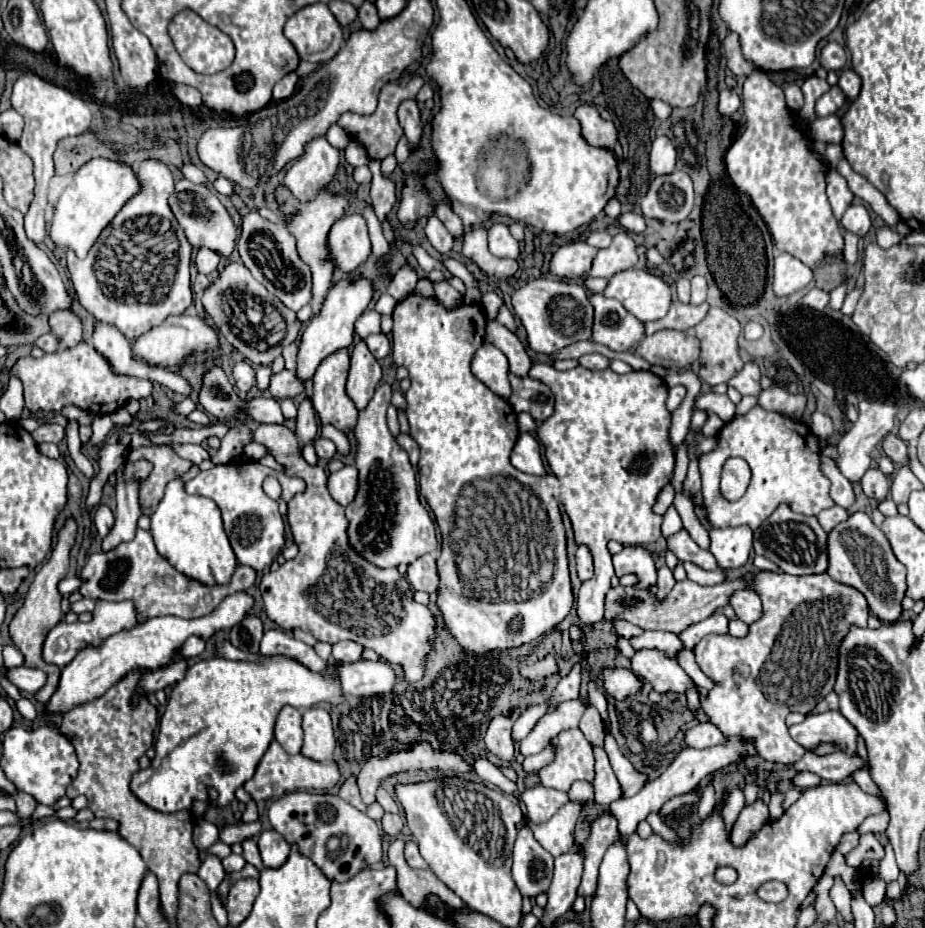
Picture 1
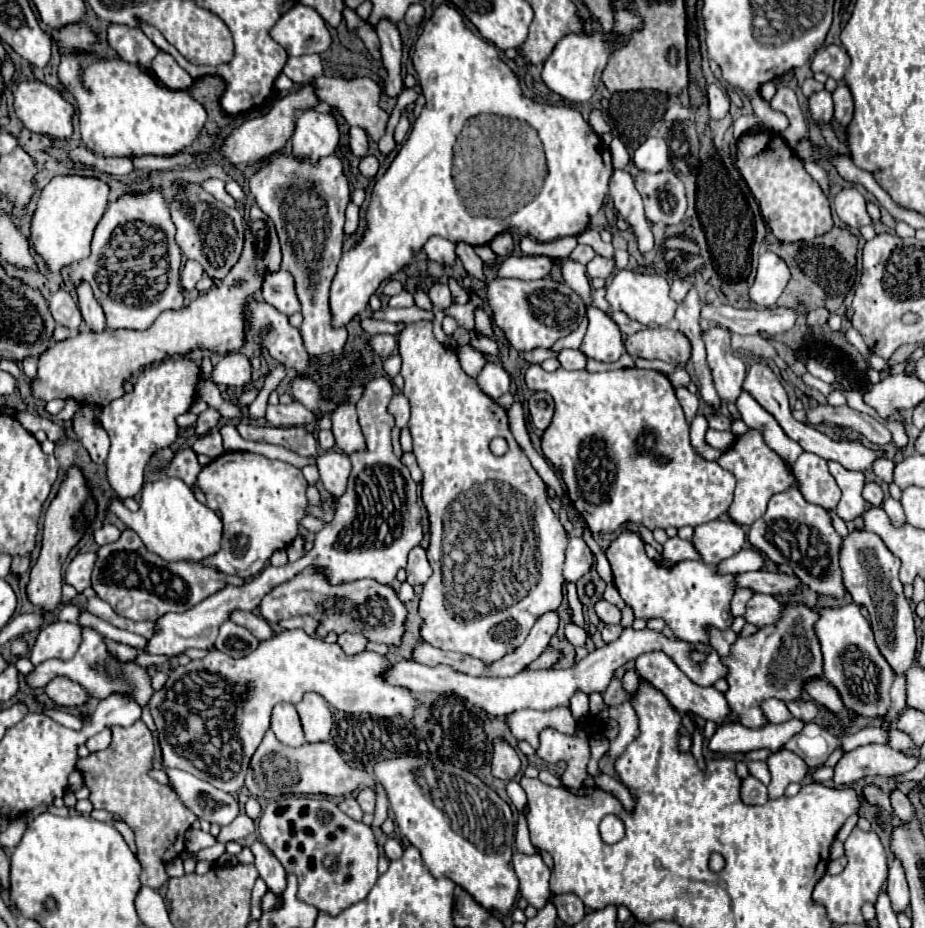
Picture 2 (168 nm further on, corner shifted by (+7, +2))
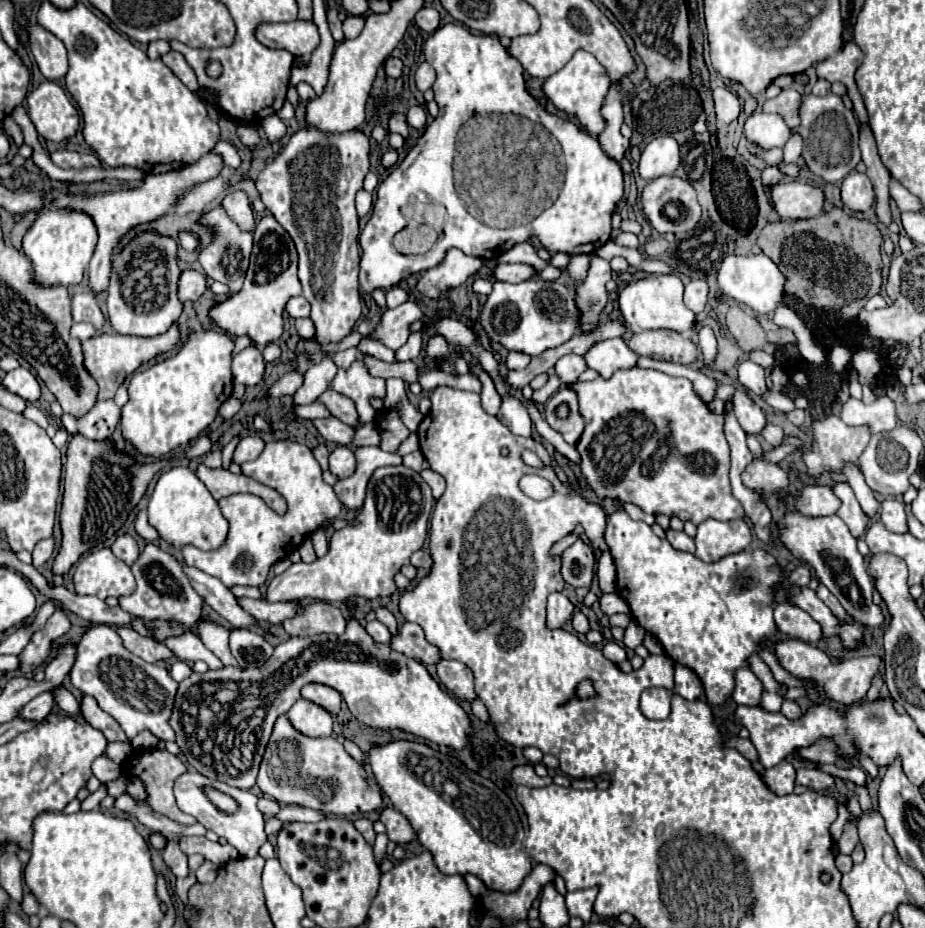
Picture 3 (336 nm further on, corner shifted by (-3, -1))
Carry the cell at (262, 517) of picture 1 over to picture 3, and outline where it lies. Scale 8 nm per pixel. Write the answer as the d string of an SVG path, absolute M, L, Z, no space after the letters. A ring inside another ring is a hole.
M272 440L266 444L264 452L252 460L242 464L242 474L278 490L286 502L288 512L284 516L276 514L260 496L254 494L234 494L222 498L220 510L228 520L230 530L224 544L216 550L200 550L196 546L184 546L184 562L188 566L196 566L202 572L218 578L228 588L232 586L256 586L260 588L266 582L268 570L278 560L286 558L292 550L296 550L314 530L322 526L324 520L334 520L340 514L340 500L332 486L322 480L322 468L316 462L314 454L304 446L288 440Z

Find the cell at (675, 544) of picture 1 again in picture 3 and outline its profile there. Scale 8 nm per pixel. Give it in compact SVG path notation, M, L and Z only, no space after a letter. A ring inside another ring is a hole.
M672 528L666 530L666 540L676 548L676 550L684 550L684 552L694 552L694 540L690 536L686 536L684 532L676 532Z

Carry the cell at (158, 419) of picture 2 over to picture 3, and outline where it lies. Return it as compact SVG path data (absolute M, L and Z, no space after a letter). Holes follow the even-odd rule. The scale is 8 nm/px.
M202 328L202 330L190 330L186 342L182 348L162 360L150 366L144 372L136 372L134 378L130 380L128 386L128 402L122 408L122 434L126 440L130 440L142 454L162 458L168 452L188 446L192 440L196 440L216 418L222 402L226 402L232 394L232 362L234 354L234 340L222 332L222 330L212 330L212 328Z

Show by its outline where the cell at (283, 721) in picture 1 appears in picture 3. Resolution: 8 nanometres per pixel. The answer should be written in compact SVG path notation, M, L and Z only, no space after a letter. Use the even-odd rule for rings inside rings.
M300 698L288 710L288 718L294 724L294 728L306 736L320 738L332 734L334 716L328 714L328 710L324 710L322 706L316 706L314 702L308 702L304 698Z

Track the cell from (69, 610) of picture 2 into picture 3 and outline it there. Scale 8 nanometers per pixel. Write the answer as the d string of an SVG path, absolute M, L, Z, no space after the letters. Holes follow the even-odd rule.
M90 628L82 636L82 640L78 642L76 662L72 666L70 678L78 690L98 700L98 706L120 724L130 740L142 730L152 732L162 742L176 740L176 732L170 726L170 716L178 682L172 680L166 668L158 664L148 664L142 658L130 654L124 648L122 638L112 628Z

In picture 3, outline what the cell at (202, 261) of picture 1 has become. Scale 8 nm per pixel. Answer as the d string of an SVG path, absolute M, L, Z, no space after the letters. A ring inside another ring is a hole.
M184 270L178 280L178 298L180 302L196 302L206 290L206 278L196 270Z

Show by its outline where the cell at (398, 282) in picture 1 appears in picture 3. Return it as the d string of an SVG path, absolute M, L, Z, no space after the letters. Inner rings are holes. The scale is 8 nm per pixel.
M394 286L394 288L390 288L390 290L386 292L386 308L396 308L396 306L400 306L400 304L406 302L406 300L408 300L406 290L402 290L402 288L398 288L398 286Z

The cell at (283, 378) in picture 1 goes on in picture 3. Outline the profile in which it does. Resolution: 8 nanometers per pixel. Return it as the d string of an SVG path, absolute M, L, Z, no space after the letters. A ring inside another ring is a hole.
M326 390L320 398L320 402L324 402L328 406L328 410L332 412L332 416L336 416L338 420L342 420L344 424L350 424L350 426L362 426L360 418L358 418L358 412L356 412L356 406L350 398L346 396L340 396L332 390Z

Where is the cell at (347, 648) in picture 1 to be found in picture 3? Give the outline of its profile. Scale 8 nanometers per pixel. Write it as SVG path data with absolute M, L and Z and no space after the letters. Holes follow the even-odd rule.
M378 620L368 622L368 624L366 624L366 632L368 632L376 642L382 642L382 644L386 644L386 642L392 638L390 630L388 630L382 622L378 622Z

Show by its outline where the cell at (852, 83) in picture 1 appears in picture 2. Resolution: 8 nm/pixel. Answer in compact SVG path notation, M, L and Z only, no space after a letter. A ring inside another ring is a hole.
M840 83L836 87L836 91L832 93L832 99L834 99L834 117L836 121L846 127L852 119L852 111L854 111L854 105L852 105L852 93L848 89L846 83Z

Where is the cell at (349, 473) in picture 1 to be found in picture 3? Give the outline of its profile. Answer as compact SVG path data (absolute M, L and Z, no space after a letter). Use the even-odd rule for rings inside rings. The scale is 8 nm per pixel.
M336 446L330 452L330 472L336 474L340 480L352 476L356 470L356 460L354 460L354 452L348 446Z

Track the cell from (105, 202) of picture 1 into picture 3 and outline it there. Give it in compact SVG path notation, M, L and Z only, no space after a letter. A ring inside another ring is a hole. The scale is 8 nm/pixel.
M46 210L36 216L34 224L28 228L22 242L22 252L32 262L32 274L38 284L70 286L82 282L84 270L88 268L94 254L96 240L96 226L86 214L72 210Z

